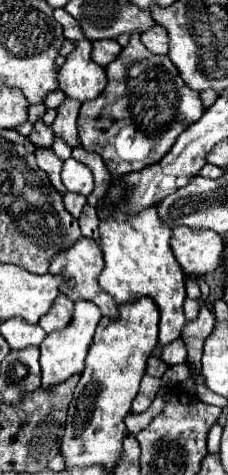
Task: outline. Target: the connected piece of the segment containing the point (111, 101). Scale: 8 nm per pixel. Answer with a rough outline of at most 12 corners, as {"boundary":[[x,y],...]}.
{"boundary":[[130,35],[78,135],[112,177],[150,167],[204,113]]}

